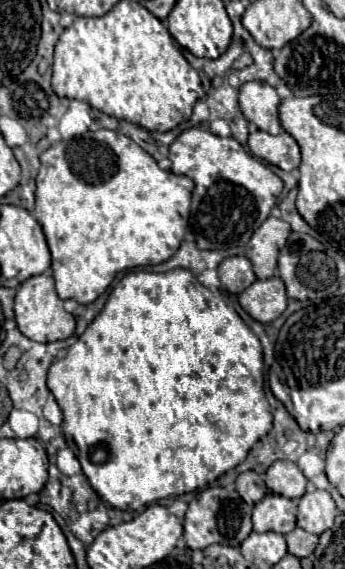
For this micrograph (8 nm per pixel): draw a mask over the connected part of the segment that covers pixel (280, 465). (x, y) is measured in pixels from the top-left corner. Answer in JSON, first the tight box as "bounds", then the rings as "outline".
{"bounds":[265,460,307,498],"outline":[[[277,460],[269,466],[265,474],[265,484],[275,494],[281,494],[287,498],[301,498],[307,488],[307,478],[297,468],[297,464],[287,460]]]}

